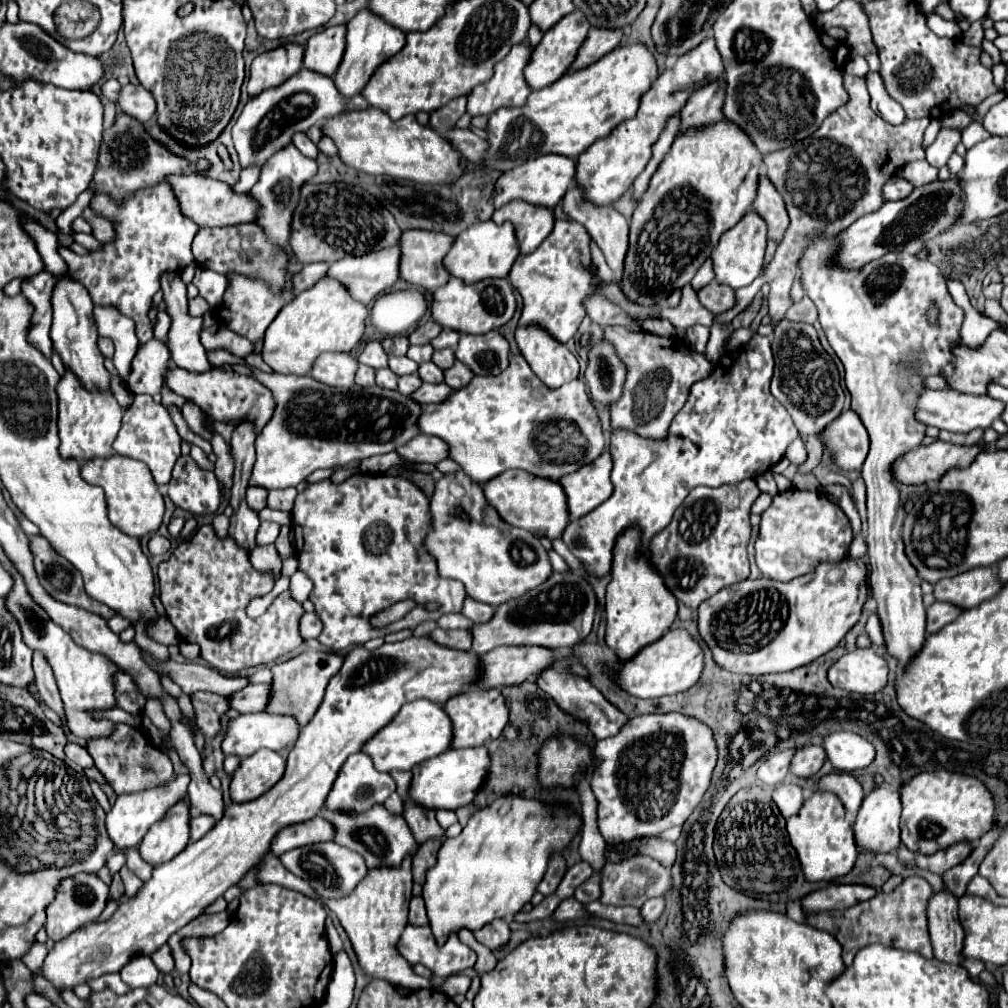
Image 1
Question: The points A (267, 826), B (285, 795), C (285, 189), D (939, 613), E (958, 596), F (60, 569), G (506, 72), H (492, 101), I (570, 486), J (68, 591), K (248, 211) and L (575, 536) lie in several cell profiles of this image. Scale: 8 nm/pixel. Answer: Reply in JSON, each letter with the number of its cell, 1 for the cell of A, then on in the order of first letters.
{"A":1,"B":1,"C":2,"D":3,"E":4,"F":5,"G":6,"H":6,"I":7,"J":5,"K":8,"L":9}

